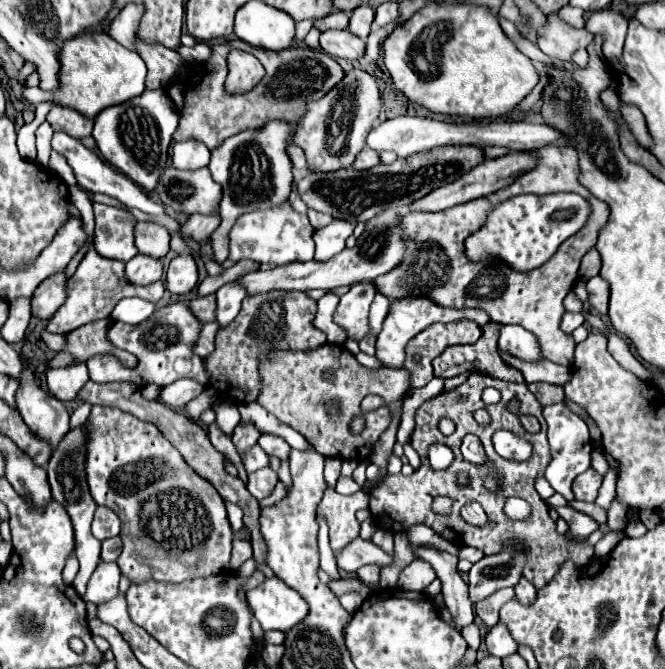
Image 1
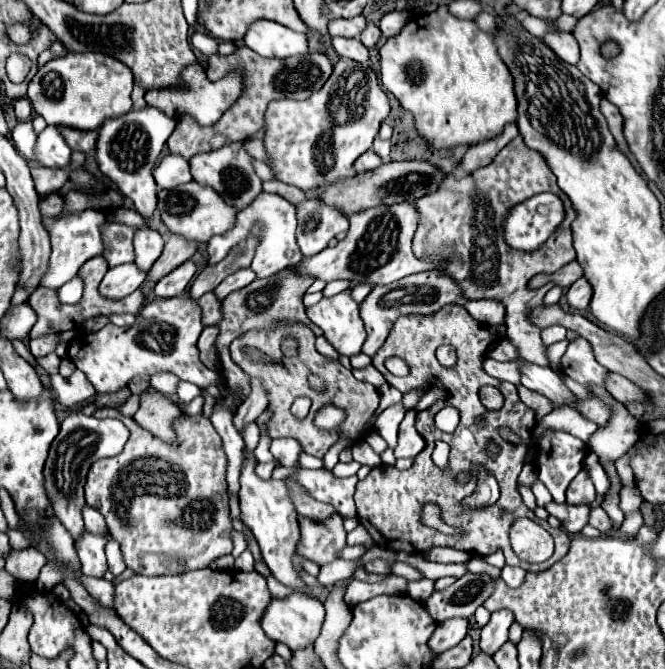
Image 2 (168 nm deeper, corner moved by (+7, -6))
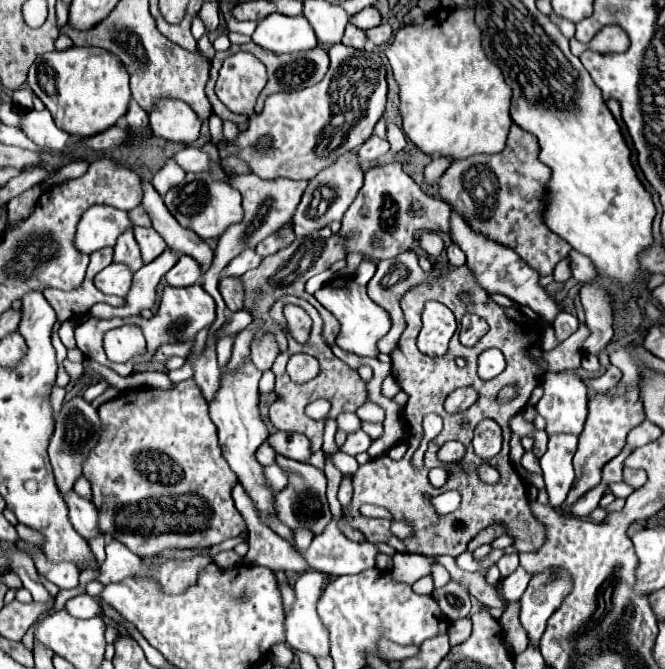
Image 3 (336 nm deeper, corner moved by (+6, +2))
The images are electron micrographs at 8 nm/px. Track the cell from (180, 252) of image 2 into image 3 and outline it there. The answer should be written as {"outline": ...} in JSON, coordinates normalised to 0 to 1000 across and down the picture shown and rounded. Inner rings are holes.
{"outline":[[[250,372],[244,381],[235,384],[235,390],[226,390],[223,396],[217,396],[202,408],[202,420],[186,459],[165,459],[159,453],[144,453],[135,462],[135,471],[147,477],[174,477],[208,471],[214,462],[229,462],[235,453],[235,426],[265,390],[268,381],[259,372]]]}

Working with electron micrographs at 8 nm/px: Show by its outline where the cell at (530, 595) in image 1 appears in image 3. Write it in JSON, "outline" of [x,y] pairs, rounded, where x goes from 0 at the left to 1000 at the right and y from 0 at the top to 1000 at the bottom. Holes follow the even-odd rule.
{"outline":[[[779,827],[758,830],[746,845],[749,845],[749,851],[752,851],[755,865],[758,865],[758,862],[764,862],[764,859],[767,859],[767,857],[773,857],[773,854],[776,854],[776,848],[779,848]]]}

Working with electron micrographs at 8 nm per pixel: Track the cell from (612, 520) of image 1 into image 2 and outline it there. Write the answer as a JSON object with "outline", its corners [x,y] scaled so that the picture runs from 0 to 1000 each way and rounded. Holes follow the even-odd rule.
{"outline":[[[889,575],[892,587],[907,598],[919,611],[916,635],[907,635],[895,644],[895,650],[886,653],[886,671],[895,674],[907,689],[925,689],[931,686],[943,668],[952,665],[952,659],[961,656],[967,647],[967,632],[946,620],[946,614],[937,608],[937,602],[925,598],[908,580]]]}

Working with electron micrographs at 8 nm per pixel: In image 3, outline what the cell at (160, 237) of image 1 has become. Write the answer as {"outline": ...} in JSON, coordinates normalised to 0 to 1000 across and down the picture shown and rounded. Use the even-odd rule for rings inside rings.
{"outline":[[[202,339],[202,354],[214,372],[217,393],[232,390],[250,372],[250,360],[244,360],[244,354],[229,339]]]}

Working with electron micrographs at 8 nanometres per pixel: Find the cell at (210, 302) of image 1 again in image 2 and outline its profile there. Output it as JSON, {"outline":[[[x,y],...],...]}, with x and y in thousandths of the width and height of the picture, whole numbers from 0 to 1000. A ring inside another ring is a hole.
{"outline":[[[308,438],[296,453],[305,462],[305,486],[326,486],[332,480],[332,450],[326,450],[323,438]]]}

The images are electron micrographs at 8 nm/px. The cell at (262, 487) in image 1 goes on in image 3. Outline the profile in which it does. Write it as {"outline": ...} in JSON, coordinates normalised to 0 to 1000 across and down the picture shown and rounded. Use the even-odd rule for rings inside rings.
{"outline":[[[400,662],[400,665],[391,665],[385,683],[388,683],[388,689],[391,689],[394,695],[409,695],[409,692],[415,692],[415,677],[412,677],[412,671],[409,671],[403,662]]]}

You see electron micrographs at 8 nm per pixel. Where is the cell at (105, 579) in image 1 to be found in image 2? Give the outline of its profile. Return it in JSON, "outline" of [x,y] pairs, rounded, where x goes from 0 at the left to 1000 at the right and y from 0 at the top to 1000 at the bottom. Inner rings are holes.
{"outline":[[[125,791],[122,803],[113,809],[116,833],[122,839],[122,851],[128,859],[155,862],[155,857],[161,854],[158,812],[161,812],[158,797],[134,797],[131,791]]]}

